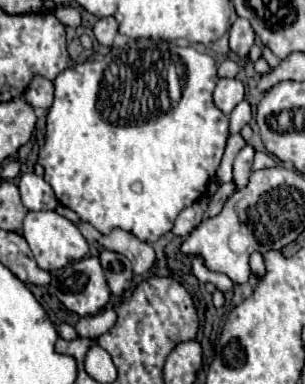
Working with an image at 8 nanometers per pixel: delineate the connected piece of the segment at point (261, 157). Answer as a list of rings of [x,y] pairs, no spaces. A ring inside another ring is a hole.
[[[255,152],[255,160],[253,160],[253,166],[251,170],[261,170],[261,168],[271,168],[275,166],[275,160],[267,154],[267,152]]]

